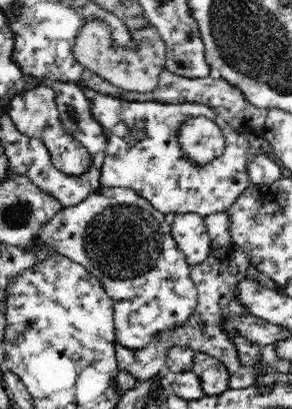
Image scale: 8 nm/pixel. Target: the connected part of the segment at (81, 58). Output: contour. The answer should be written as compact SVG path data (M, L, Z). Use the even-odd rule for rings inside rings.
M95 18L88 21L79 30L72 47L75 59L91 71L104 77L113 85L125 91L137 91L147 94L157 87L161 71L165 65L165 42L161 39L156 27L145 26L130 30L131 37L137 49L125 46L114 46L112 42L112 28L104 20Z

